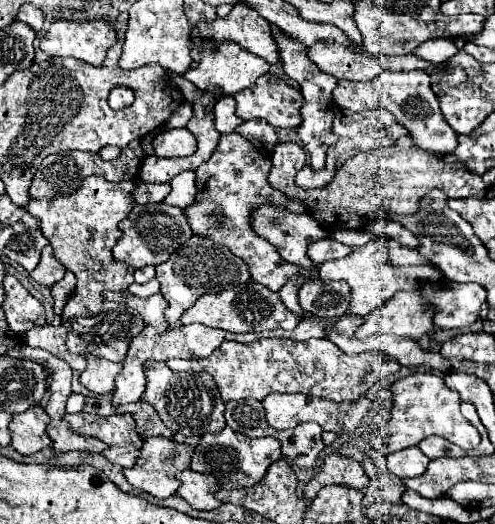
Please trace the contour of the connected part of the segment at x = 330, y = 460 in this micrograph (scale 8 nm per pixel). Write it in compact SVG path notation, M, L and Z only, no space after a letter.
M331 453L325 457L321 469L311 477L311 481L305 487L305 497L313 499L319 489L325 485L347 485L353 489L363 489L369 483L369 477L363 471L363 465L351 457L345 457L341 453Z

